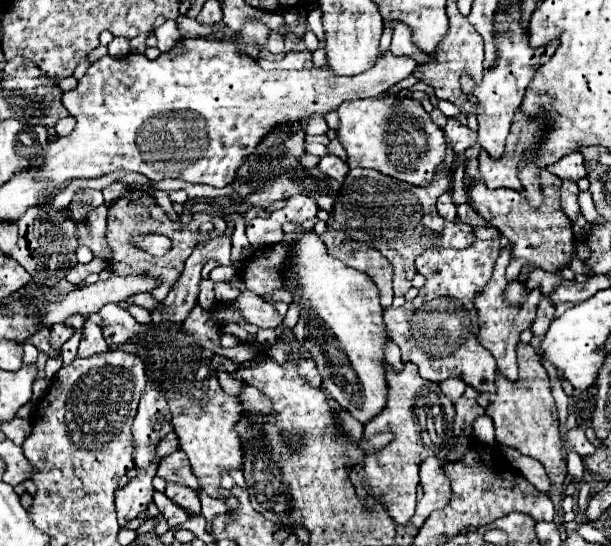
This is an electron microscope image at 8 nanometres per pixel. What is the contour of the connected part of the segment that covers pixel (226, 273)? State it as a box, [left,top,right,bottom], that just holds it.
[209,265,237,282]

